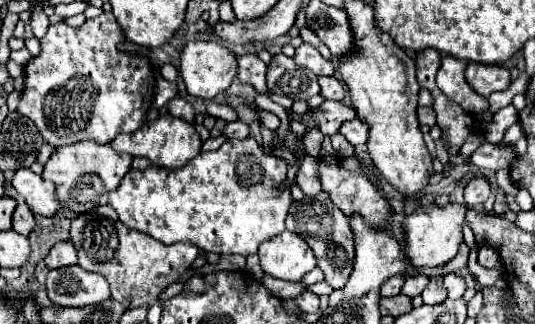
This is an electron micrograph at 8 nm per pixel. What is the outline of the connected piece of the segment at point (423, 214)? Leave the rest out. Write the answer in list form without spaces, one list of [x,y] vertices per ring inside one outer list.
[[[431,203],[427,207],[415,209],[413,215],[407,215],[403,219],[405,223],[405,257],[415,263],[417,267],[437,267],[447,261],[451,261],[457,255],[459,245],[463,243],[463,221],[465,221],[467,207],[457,203],[447,203],[439,207],[437,203]]]

